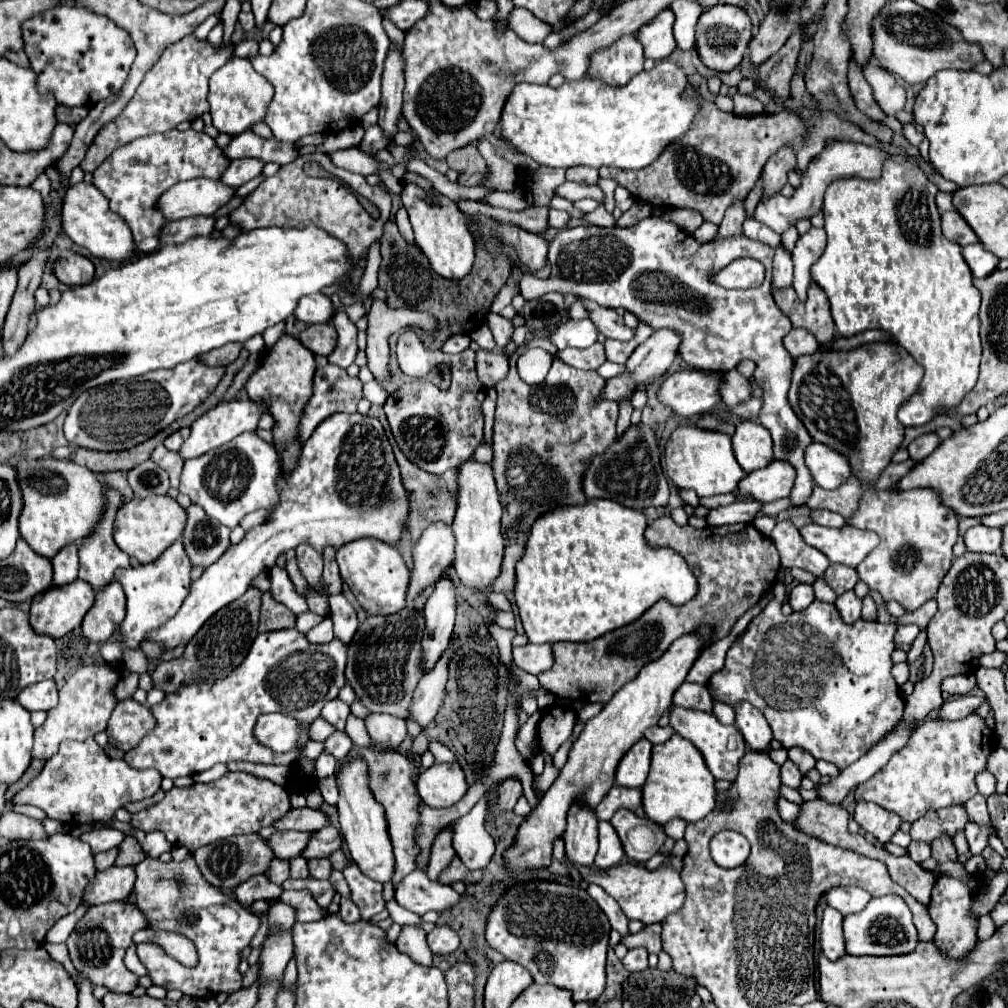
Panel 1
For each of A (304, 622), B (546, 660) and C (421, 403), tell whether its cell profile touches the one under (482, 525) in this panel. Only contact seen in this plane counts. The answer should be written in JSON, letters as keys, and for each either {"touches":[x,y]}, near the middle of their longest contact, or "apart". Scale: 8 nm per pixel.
{"A":"apart","B":"apart","C":{"touches":[463,462]}}

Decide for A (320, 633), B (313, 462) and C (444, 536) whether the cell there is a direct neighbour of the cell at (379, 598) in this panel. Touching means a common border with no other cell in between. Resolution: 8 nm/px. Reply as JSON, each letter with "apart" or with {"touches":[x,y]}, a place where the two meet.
{"A":"apart","B":{"touches":[365,538]},"C":{"touches":[408,587]}}

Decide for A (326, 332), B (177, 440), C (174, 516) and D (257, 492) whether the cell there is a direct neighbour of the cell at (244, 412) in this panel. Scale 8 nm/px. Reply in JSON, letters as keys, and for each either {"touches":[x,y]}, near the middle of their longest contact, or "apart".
{"A":"apart","B":{"touches":[186,439]},"C":"apart","D":{"touches":[221,444]}}

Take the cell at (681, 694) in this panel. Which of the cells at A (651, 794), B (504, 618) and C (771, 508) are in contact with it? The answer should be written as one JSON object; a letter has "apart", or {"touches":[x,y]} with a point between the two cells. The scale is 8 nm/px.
{"A":"apart","B":"apart","C":"apart"}

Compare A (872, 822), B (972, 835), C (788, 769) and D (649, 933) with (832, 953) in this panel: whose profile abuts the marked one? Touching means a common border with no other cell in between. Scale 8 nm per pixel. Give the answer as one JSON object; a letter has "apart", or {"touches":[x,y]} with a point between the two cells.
{"A":"apart","B":"apart","C":"apart","D":"apart"}

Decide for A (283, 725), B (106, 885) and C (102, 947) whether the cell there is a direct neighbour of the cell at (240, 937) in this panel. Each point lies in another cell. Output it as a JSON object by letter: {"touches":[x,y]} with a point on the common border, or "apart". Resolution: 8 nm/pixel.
{"A":"apart","B":{"touches":[133,884]},"C":{"touches":[140,909]}}

